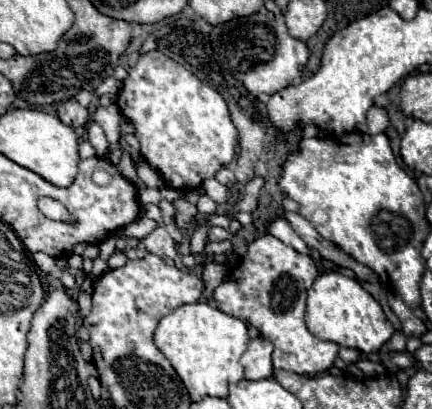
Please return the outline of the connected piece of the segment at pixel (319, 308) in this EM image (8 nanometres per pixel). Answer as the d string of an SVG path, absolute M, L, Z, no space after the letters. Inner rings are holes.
M336 271L322 273L308 289L306 327L314 337L322 341L332 341L342 347L358 349L362 353L378 351L394 335L394 327L390 323L388 331L388 319L376 299L354 279Z

